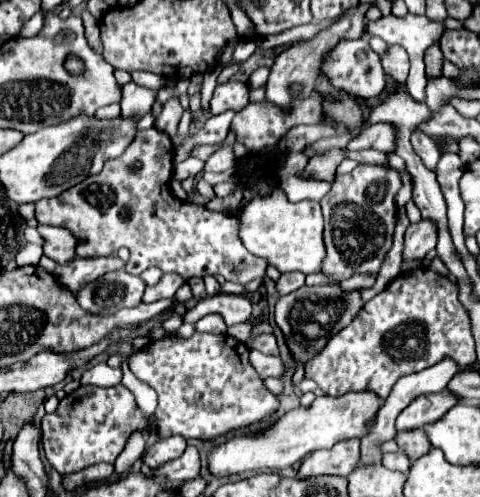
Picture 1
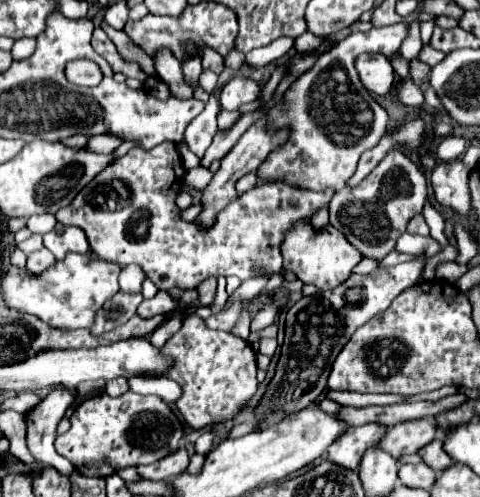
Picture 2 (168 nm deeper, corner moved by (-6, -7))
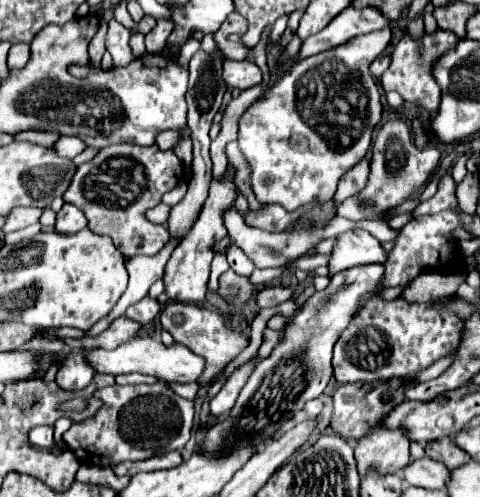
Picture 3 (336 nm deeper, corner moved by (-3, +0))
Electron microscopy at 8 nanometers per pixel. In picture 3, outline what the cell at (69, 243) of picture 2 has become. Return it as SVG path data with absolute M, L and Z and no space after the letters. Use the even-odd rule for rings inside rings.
M64 202L62 210L58 212L58 220L56 220L56 232L66 232L66 234L72 234L72 232L78 232L86 228L86 216L80 208L76 208L74 204L68 204Z

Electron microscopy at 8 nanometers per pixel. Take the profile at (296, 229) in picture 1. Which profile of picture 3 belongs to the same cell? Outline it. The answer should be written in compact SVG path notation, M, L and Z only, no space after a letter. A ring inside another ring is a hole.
M354 230L338 236L338 242L332 250L330 272L342 272L360 264L384 264L388 252L382 248L380 240L376 240L370 232Z

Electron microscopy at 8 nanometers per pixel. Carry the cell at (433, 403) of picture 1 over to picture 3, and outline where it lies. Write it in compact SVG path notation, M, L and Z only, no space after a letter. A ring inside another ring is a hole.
M376 428L370 430L356 446L356 464L360 480L368 470L376 470L380 476L402 470L410 462L410 440L404 438L404 430Z

